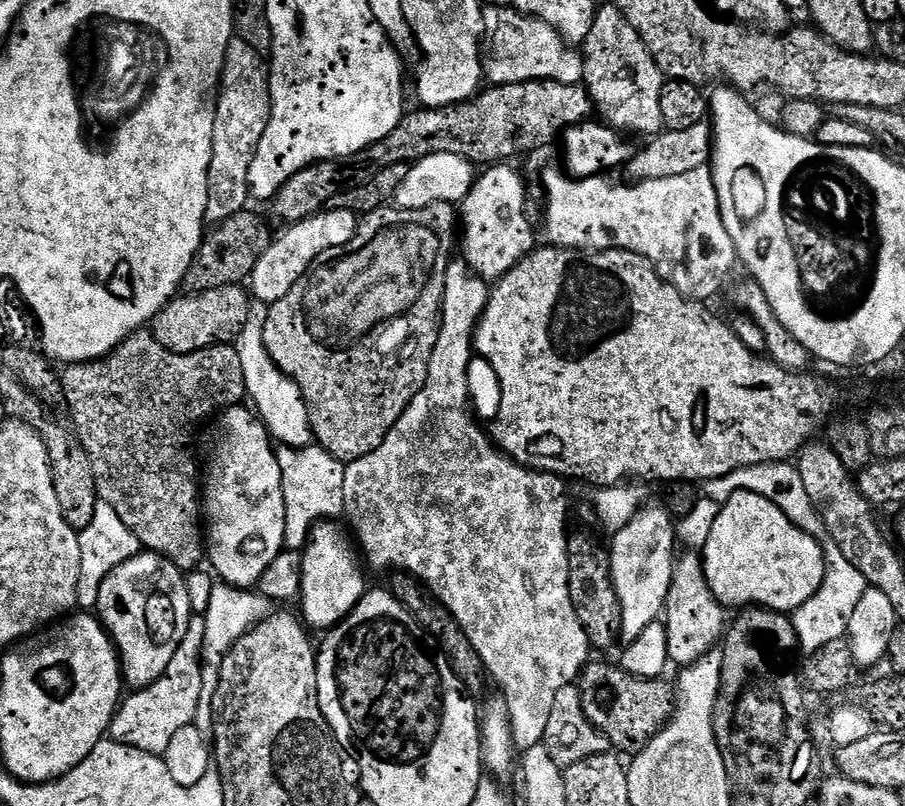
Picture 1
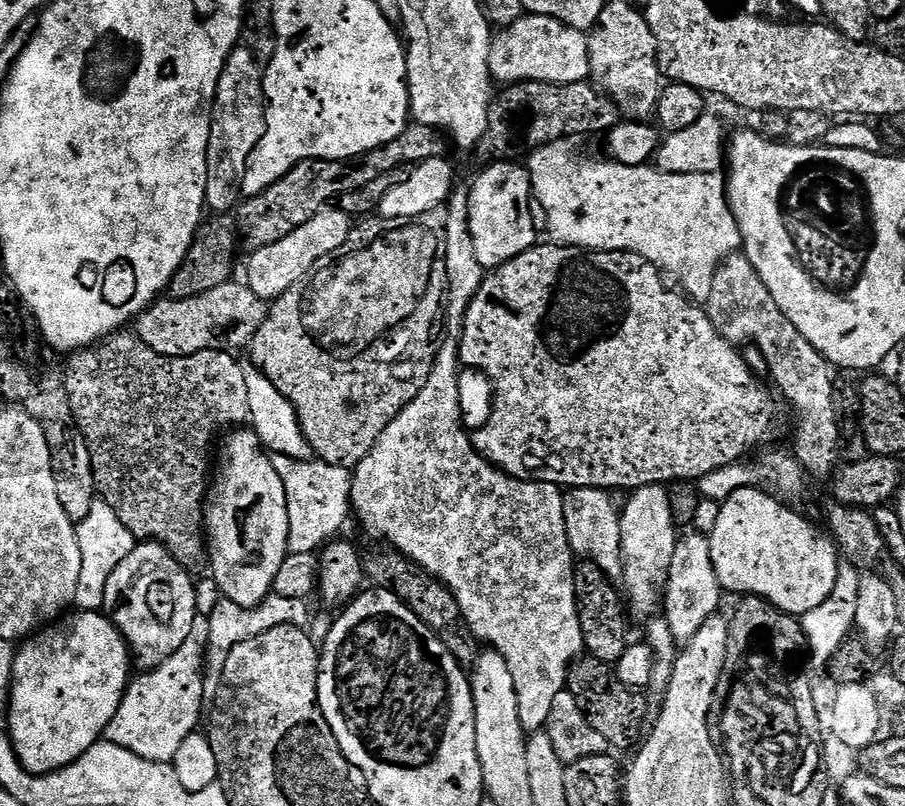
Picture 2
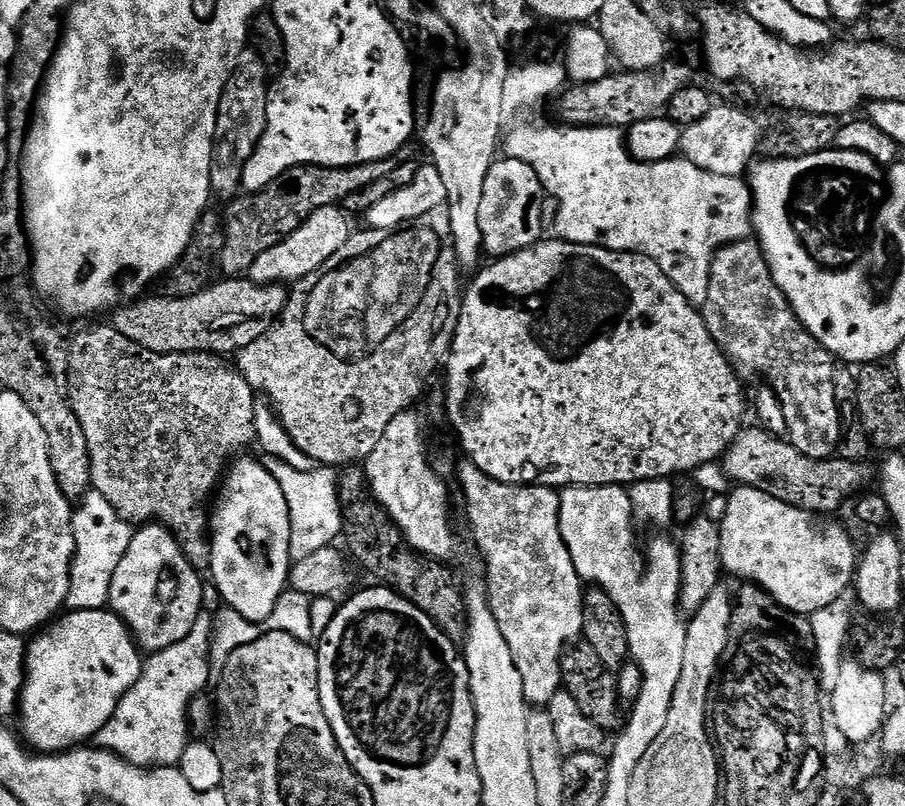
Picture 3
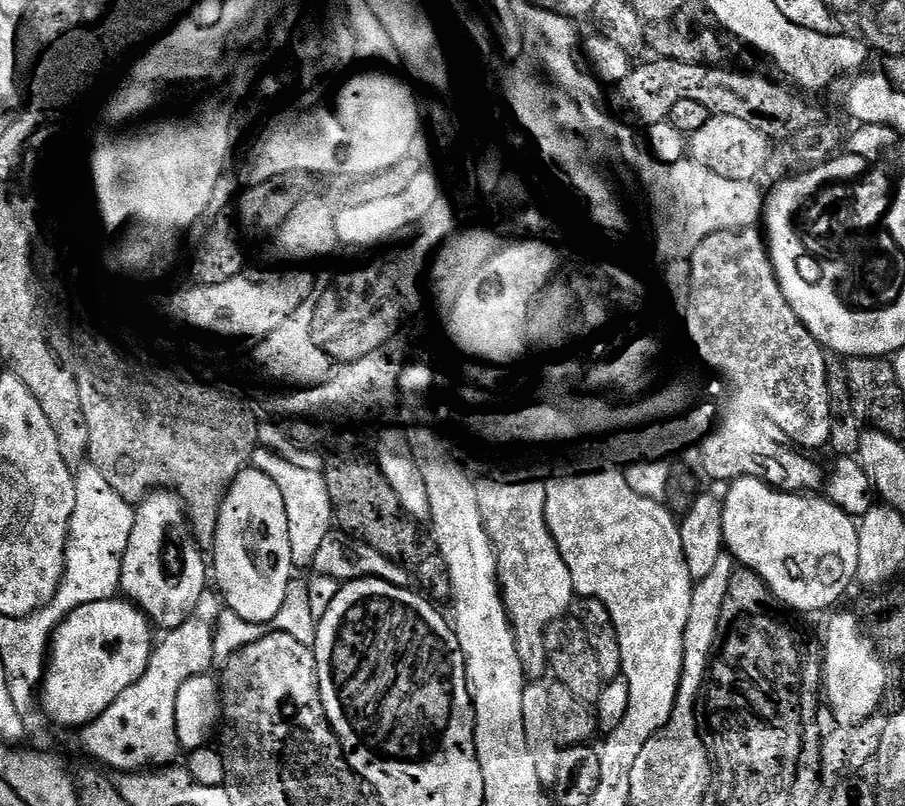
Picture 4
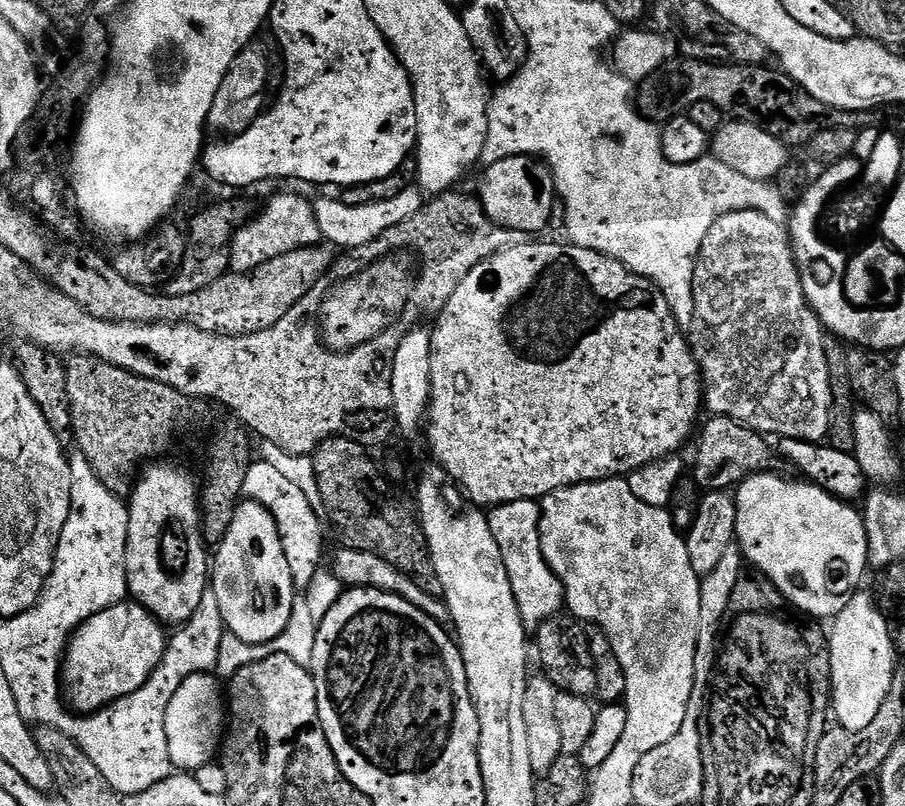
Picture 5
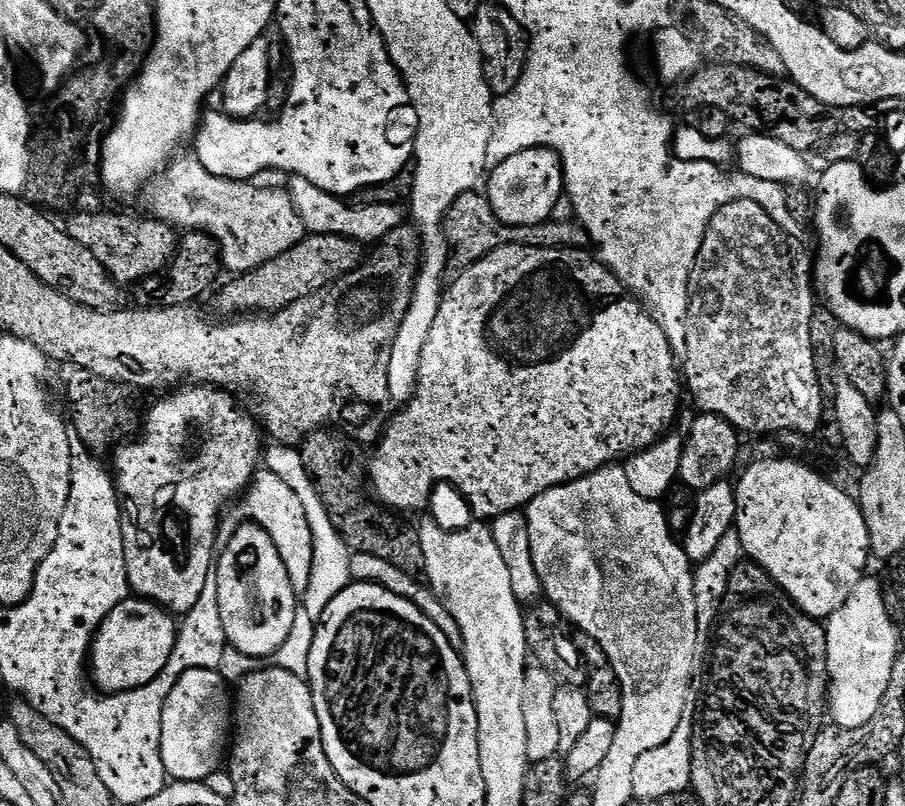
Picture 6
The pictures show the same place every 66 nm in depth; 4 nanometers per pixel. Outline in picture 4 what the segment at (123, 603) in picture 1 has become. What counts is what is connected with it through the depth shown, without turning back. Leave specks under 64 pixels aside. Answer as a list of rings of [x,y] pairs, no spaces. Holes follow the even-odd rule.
[[[153,494],[140,501],[134,512],[130,542],[122,562],[120,592],[143,612],[157,629],[173,630],[182,626],[198,606],[200,597],[210,584],[209,572],[205,555],[190,539],[183,505],[164,494]]]

